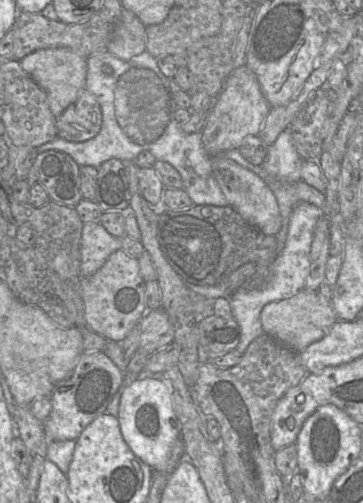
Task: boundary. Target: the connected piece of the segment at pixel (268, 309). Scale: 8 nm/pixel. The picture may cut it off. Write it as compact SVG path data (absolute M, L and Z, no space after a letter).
M306 289L288 299L268 303L261 311L263 334L271 336L299 353L310 344L323 338L337 321L338 318L331 303L317 291Z

